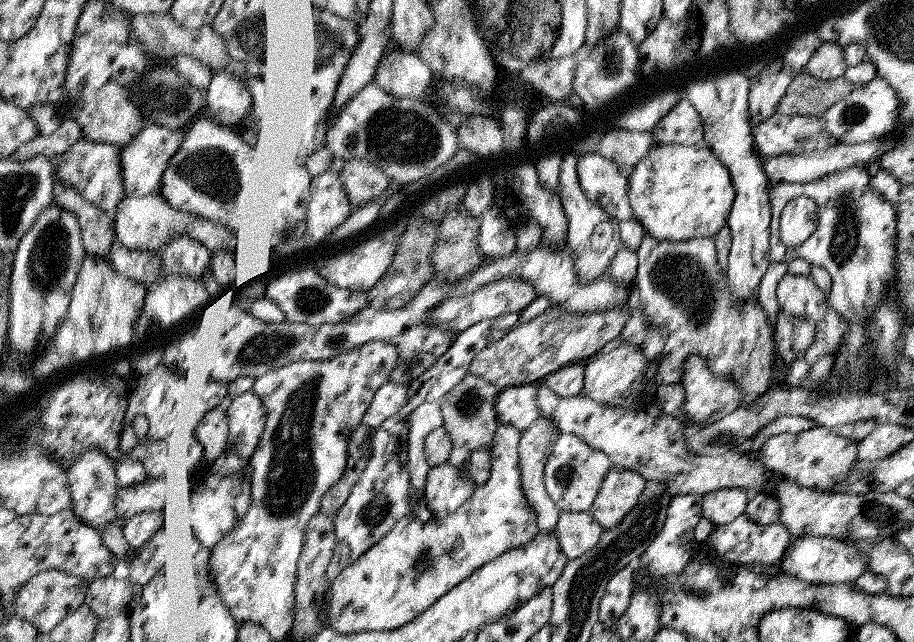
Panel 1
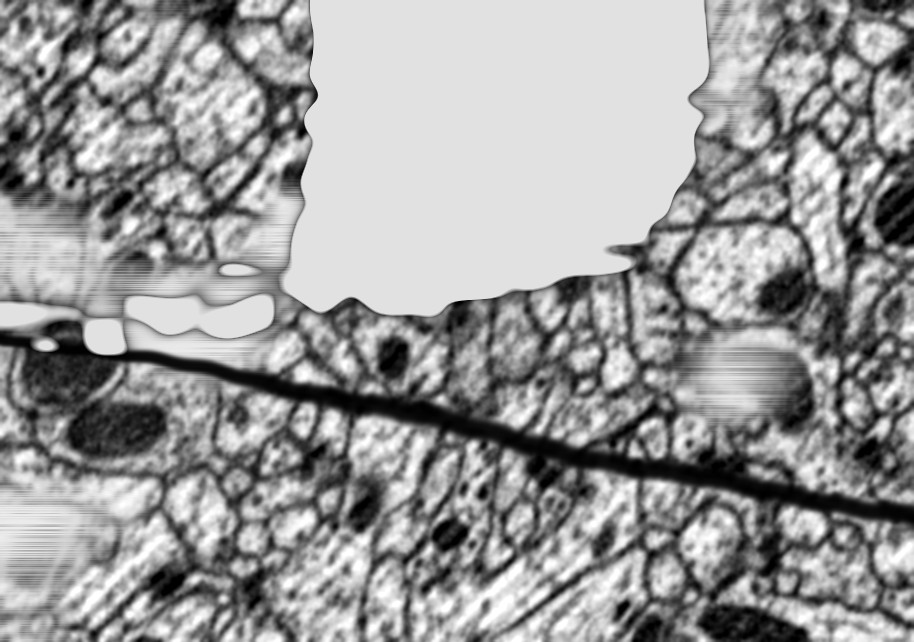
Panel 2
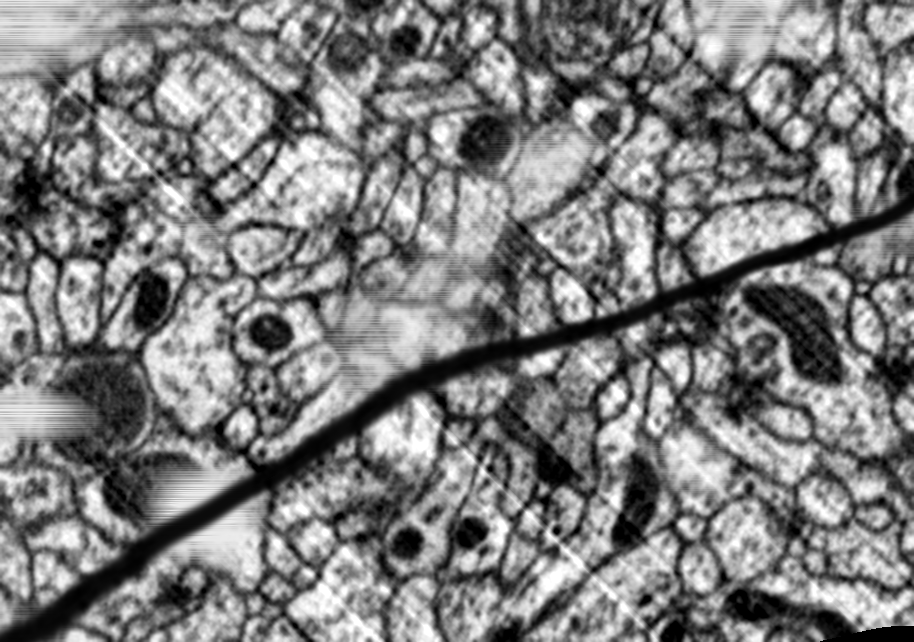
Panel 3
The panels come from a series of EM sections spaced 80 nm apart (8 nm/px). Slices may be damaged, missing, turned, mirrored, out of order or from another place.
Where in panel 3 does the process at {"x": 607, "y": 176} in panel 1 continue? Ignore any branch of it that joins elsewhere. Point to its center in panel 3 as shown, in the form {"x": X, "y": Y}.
{"x": 678, "y": 223}

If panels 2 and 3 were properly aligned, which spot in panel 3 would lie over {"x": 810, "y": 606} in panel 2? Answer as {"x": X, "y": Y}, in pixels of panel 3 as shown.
{"x": 841, "y": 587}

